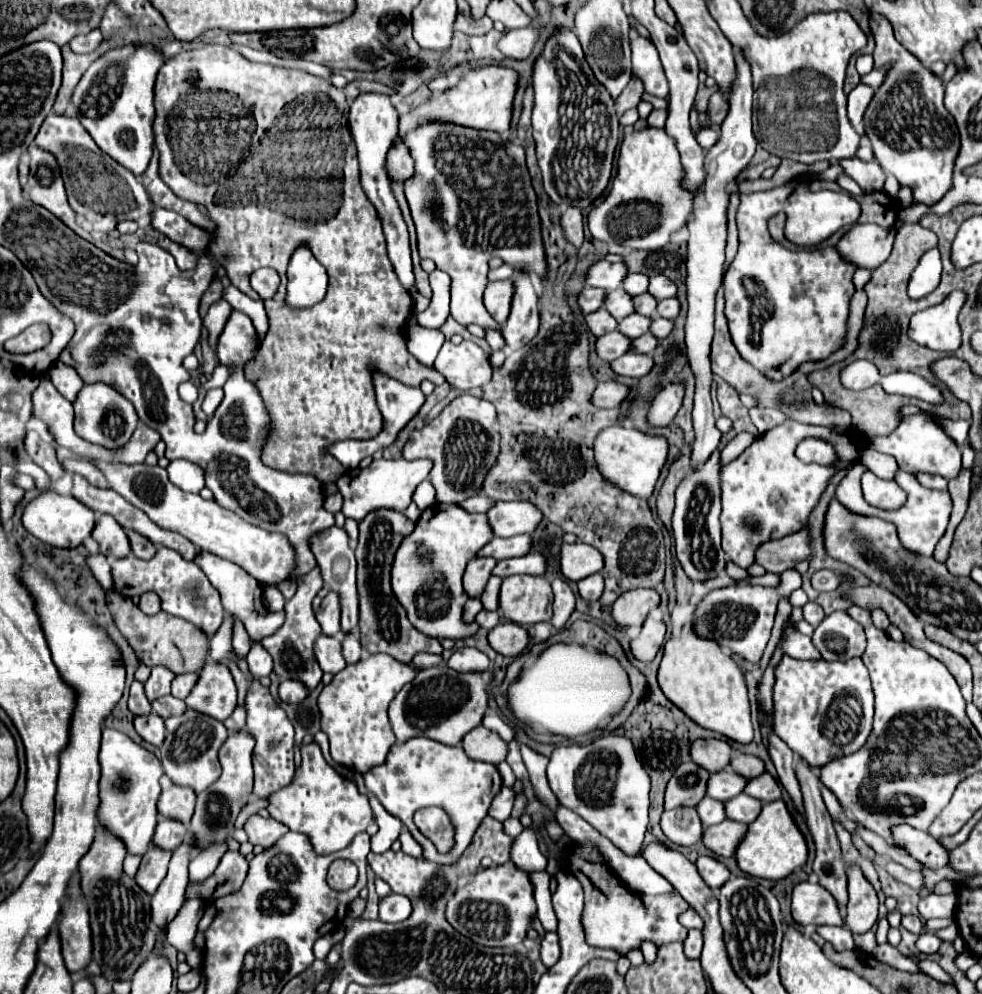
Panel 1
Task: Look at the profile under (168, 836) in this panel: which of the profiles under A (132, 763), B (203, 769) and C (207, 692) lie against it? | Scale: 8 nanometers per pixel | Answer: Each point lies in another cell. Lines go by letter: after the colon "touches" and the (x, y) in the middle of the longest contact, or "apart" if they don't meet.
A: touches (154, 829)
B: apart
C: apart

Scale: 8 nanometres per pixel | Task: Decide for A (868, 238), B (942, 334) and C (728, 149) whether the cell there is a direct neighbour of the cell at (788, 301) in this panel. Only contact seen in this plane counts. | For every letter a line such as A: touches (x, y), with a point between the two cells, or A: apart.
A: touches (842, 258)
B: apart
C: touches (722, 278)

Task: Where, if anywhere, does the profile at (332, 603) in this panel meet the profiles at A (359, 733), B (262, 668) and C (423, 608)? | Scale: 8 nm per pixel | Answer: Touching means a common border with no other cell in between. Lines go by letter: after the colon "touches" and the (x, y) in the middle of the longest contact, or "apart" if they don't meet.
A: apart
B: apart
C: apart

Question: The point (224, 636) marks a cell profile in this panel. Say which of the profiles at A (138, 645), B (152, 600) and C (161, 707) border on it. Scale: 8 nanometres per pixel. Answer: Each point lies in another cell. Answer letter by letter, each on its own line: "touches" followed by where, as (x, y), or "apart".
A: touches (206, 648)
B: apart
C: apart

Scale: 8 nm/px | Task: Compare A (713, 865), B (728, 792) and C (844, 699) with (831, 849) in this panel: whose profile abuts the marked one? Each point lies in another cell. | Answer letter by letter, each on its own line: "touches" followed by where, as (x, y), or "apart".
A: apart
B: apart
C: touches (802, 760)

